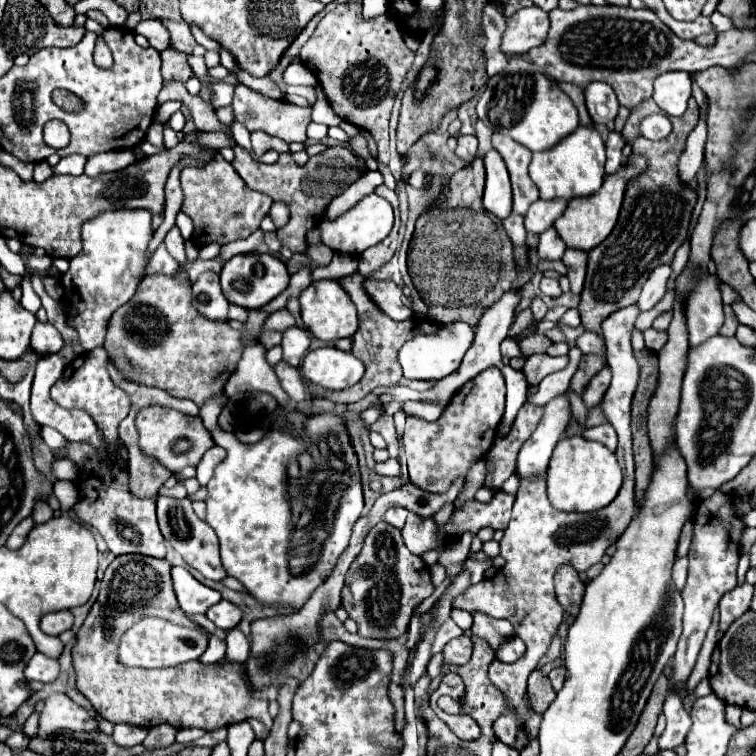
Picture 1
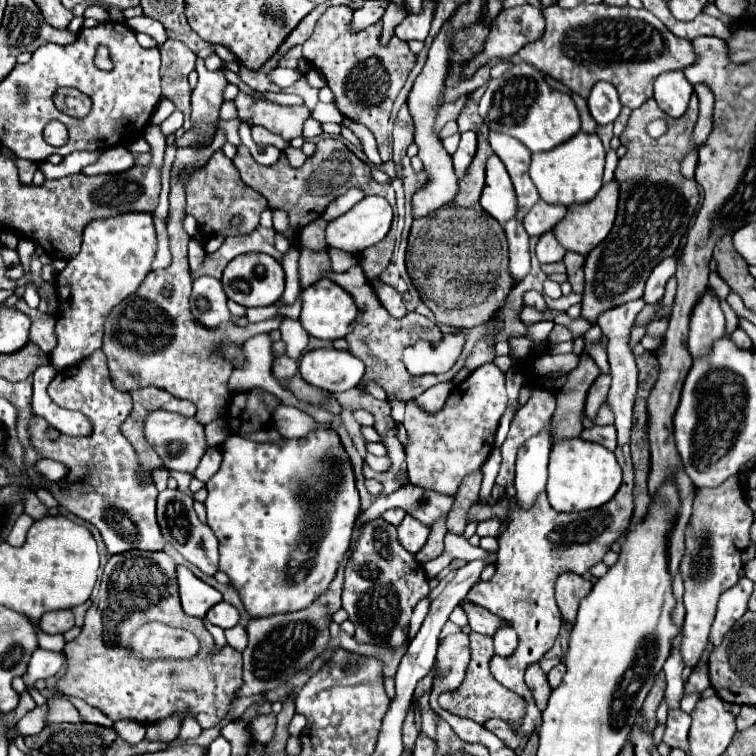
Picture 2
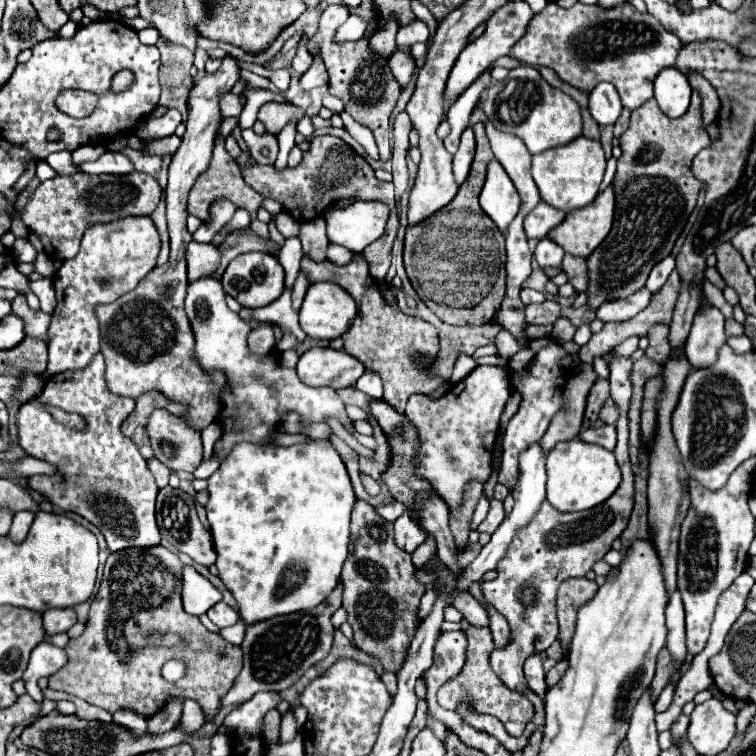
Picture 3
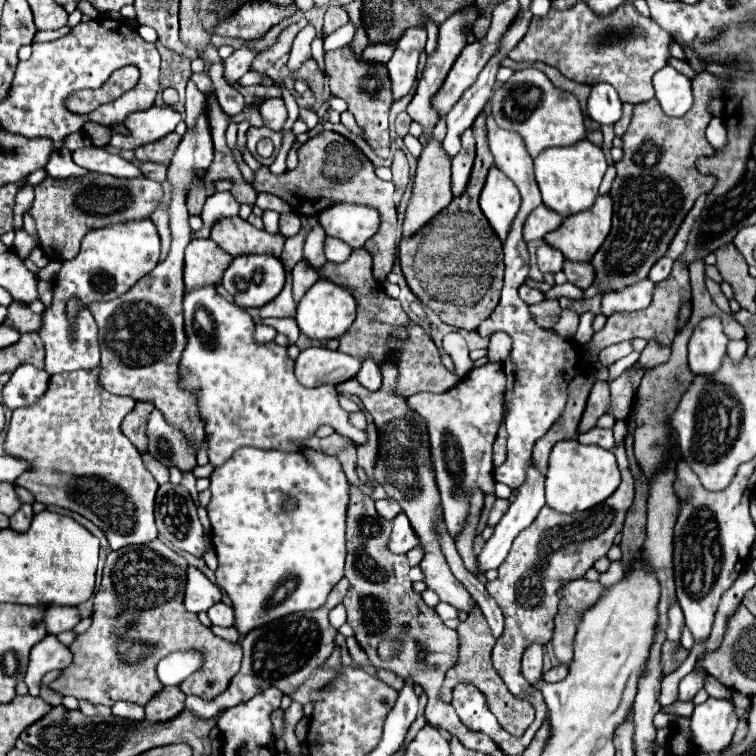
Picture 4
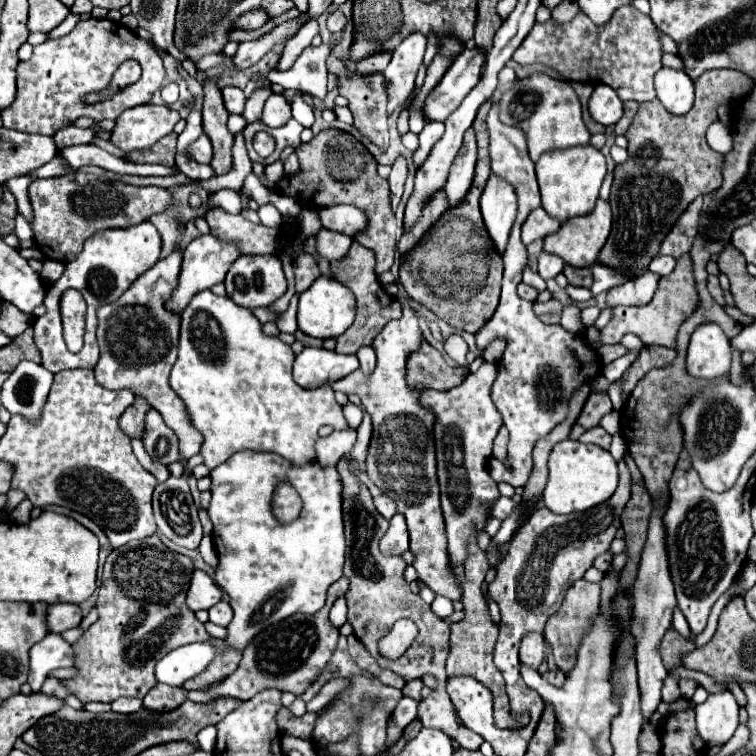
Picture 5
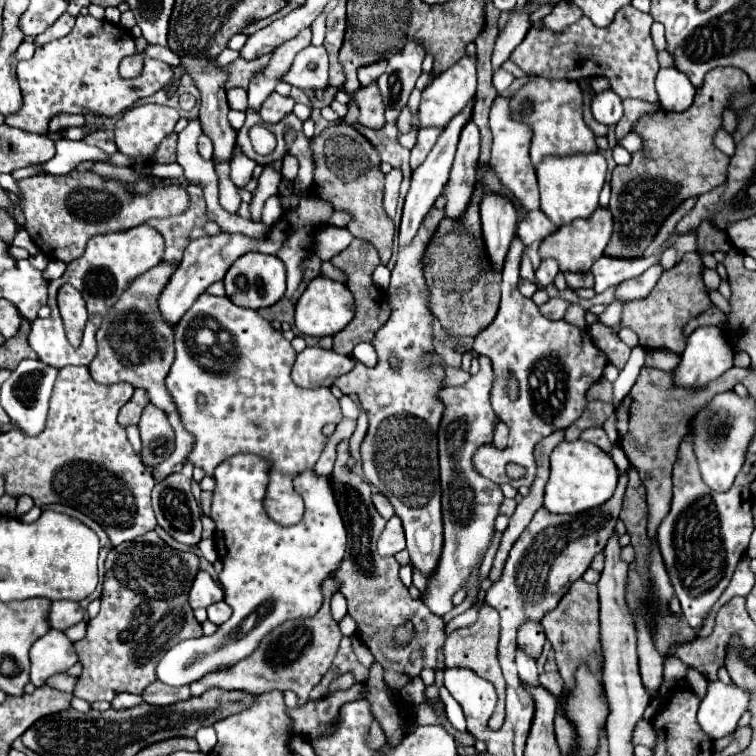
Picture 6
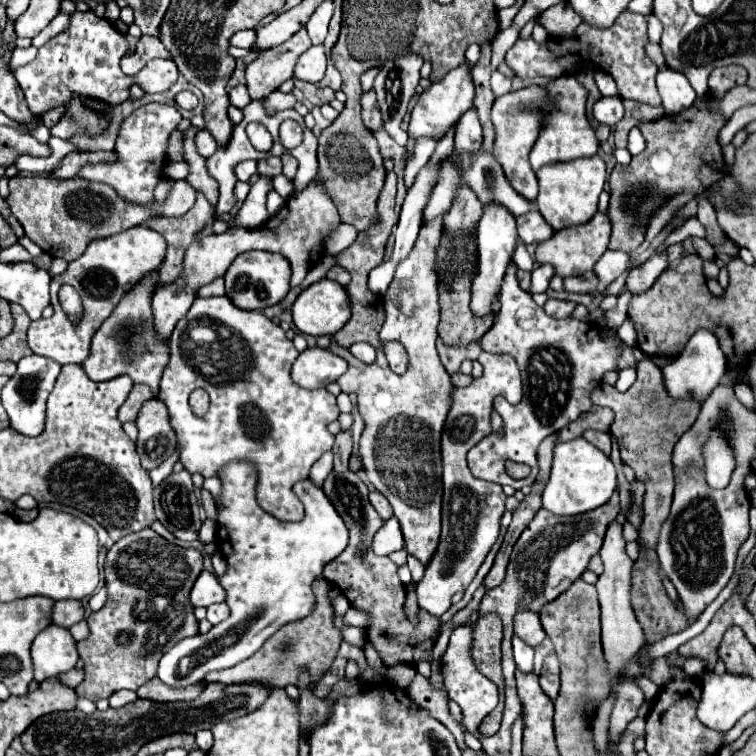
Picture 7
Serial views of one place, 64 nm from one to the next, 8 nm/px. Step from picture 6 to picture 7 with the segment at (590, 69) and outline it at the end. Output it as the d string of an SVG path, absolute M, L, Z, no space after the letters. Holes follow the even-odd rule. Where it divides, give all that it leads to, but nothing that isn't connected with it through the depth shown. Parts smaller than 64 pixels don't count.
M624 10L610 28L594 28L588 22L582 22L566 38L548 38L538 44L530 38L518 40L508 52L506 62L516 72L518 78L560 78L562 74L578 74L580 70L604 70L616 82L620 98L632 98L650 106L660 104L660 94L656 90L656 72L658 66L646 56L646 16Z

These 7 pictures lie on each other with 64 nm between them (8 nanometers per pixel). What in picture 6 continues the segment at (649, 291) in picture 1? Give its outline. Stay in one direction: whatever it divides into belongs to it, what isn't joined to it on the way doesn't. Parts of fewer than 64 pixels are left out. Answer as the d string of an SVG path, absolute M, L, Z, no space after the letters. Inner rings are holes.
M674 248L664 250L664 254L662 254L662 256L660 256L660 260L658 260L658 264L662 266L662 270L670 270L676 262L678 262L678 254L676 254L676 250L674 250Z

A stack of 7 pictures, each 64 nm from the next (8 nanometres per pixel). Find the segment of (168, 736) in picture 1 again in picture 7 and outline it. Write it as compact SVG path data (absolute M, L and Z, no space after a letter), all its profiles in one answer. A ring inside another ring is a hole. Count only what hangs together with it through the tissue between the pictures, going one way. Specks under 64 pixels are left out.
M158 678L146 682L142 688L138 688L138 696L146 700L156 700L156 702L178 702L178 700L192 700L202 692L202 686L190 686L190 688L168 688L162 684Z

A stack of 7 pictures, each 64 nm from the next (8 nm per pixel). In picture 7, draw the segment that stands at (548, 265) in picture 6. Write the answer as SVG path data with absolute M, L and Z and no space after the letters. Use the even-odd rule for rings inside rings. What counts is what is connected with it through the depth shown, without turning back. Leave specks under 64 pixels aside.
M548 264L538 266L538 268L532 272L532 294L534 294L534 292L546 292L552 276L554 276L554 268L552 268L552 266L548 266Z

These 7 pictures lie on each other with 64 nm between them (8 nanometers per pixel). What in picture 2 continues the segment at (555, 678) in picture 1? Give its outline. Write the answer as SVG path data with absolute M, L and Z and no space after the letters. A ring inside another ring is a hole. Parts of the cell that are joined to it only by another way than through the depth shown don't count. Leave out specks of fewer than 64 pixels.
M560 662L558 666L554 666L554 668L548 672L548 682L550 682L552 688L558 688L558 686L560 686L564 672L566 672L566 666L564 666L562 662Z

